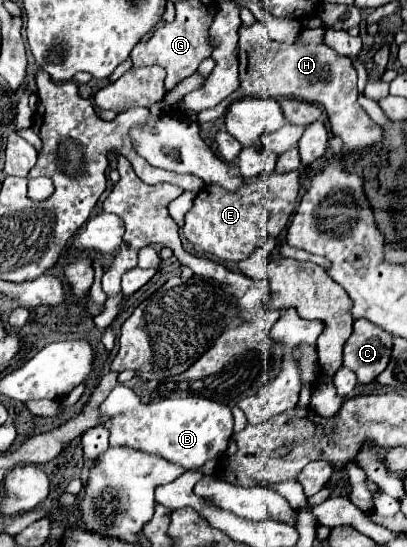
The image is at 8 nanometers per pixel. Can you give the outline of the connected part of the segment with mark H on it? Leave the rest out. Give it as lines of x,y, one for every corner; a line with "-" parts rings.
265,24
239,28
239,74
241,86
221,104
197,114
197,122
215,122
227,108
241,98
299,98
325,108
331,132
343,140
345,154
363,154
367,148
383,142
383,130
367,116
357,102
357,72
351,58
335,54
323,44
323,28
303,30
301,42
281,44
269,38

